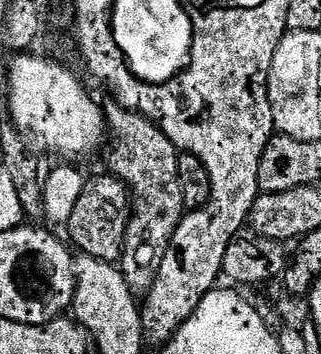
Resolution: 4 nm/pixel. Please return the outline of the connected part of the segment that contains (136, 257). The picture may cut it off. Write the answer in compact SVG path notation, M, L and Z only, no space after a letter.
M115 105L106 111L106 127L116 148L108 155L107 170L128 186L130 214L118 268L133 293L148 292L180 223L185 222L184 187L180 184L178 149L151 120Z

